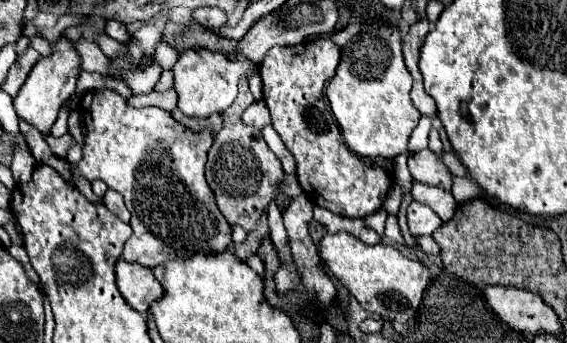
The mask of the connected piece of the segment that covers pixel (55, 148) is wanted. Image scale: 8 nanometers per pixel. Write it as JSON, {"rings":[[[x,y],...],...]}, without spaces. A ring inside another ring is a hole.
{"rings":[[[48,135],[46,137],[46,143],[50,145],[50,149],[52,149],[52,153],[54,155],[58,155],[58,157],[66,157],[66,151],[68,151],[68,147],[72,145],[72,137],[70,135],[64,135],[64,137],[60,137],[60,139],[56,139],[56,137],[52,137],[52,135]]]}

